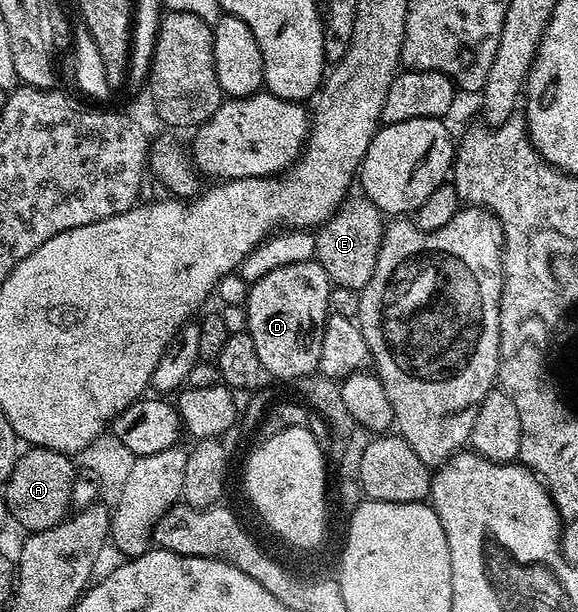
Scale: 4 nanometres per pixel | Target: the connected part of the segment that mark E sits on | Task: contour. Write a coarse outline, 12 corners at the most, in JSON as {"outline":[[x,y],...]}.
{"outline":[[365,197],[315,232],[333,286],[361,291],[386,225]]}

